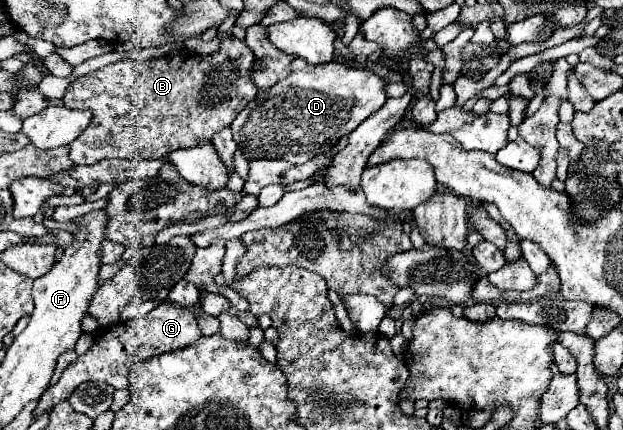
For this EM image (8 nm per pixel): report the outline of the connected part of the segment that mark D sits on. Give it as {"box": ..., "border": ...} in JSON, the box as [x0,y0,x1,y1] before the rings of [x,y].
{"box":[231,59,387,163],"border":[[[295,59],[291,77],[279,81],[267,91],[257,91],[257,99],[249,103],[235,117],[235,121],[231,123],[233,139],[247,159],[249,157],[253,159],[283,157],[285,161],[291,161],[291,163],[305,163],[313,159],[317,153],[323,153],[325,149],[337,145],[339,137],[349,135],[359,123],[363,123],[369,115],[379,111],[385,99],[387,99],[385,83],[371,69],[349,67],[335,61],[323,63],[323,65],[307,65],[303,59]]]}

